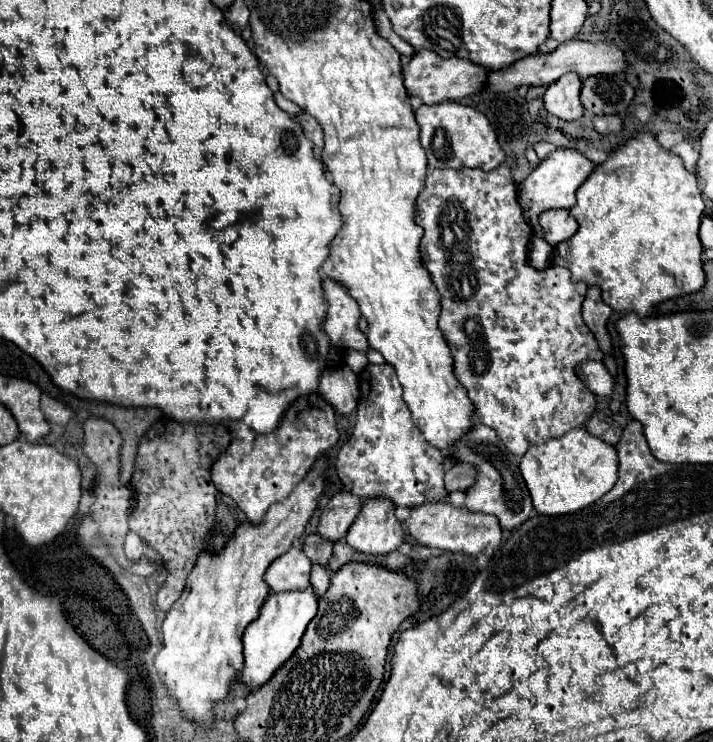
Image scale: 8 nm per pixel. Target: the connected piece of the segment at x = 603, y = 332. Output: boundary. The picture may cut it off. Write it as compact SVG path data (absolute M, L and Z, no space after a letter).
M589 286L587 296L583 300L583 320L593 332L603 352L611 352L611 336L607 332L607 320L611 316L611 308L601 300L601 288Z

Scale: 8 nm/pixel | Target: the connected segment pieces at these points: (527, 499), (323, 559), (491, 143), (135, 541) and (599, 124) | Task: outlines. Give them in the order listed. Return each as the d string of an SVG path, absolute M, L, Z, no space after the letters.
M473 424L473 428L467 430L467 436L463 436L463 440L457 440L453 444L451 456L455 462L473 464L479 474L475 482L465 490L463 508L471 512L497 516L501 522L501 528L505 530L515 530L519 524L523 524L523 520L531 516L533 504L531 504L531 496L525 486L525 480L519 472L519 458L505 448L505 444L499 440L493 428L485 424Z
M309 536L305 538L305 544L303 544L303 552L323 568L327 568L327 562L331 558L331 548L333 548L333 542L327 542L319 536Z
M441 102L433 106L421 106L417 112L417 124L421 128L419 140L427 152L429 168L479 168L491 172L505 162L505 152L497 142L497 134L491 128L485 114L459 102Z
M129 532L125 538L125 556L133 562L143 556L143 542L135 532Z
M593 116L593 126L599 134L615 134L621 132L623 122L617 116Z

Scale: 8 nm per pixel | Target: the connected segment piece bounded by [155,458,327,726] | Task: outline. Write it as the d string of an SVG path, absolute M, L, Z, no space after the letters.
M327 458L317 460L313 468L307 472L305 480L285 500L271 504L261 524L243 522L235 528L233 536L219 554L203 552L197 558L197 564L185 582L181 598L171 606L171 610L163 620L163 648L155 656L155 668L161 680L167 684L173 698L177 700L177 704L181 706L181 710L201 726L213 724L213 704L227 696L229 686L235 682L237 670L243 668L241 636L245 628L261 614L261 606L269 596L269 586L263 580L263 574L269 568L269 564L281 554L285 554L291 548L293 540L303 534L313 510L319 504L319 498L325 494L327 486L325 470L327 470Z

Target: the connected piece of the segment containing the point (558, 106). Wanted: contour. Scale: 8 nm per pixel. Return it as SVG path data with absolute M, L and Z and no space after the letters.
M571 72L571 76L561 76L543 94L545 110L561 120L577 120L583 116L583 104L579 100L581 78Z

